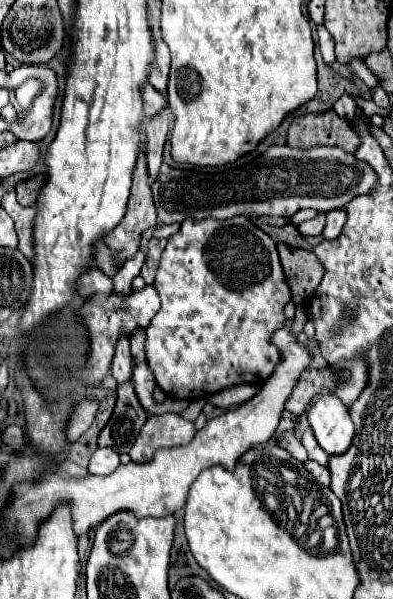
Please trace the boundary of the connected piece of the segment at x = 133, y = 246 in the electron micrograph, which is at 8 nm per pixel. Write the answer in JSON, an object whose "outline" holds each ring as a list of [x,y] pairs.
{"outline":[[[140,144],[126,214],[122,222],[104,238],[106,246],[114,250],[114,262],[118,262],[118,268],[122,268],[122,264],[140,250],[142,232],[146,228],[154,228],[158,222],[150,184],[152,184],[150,176],[146,174],[146,154],[144,154],[144,146]]]}

